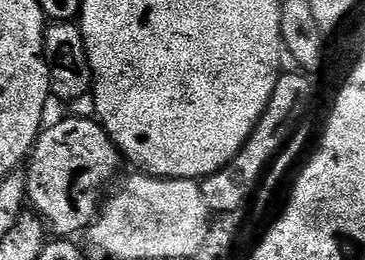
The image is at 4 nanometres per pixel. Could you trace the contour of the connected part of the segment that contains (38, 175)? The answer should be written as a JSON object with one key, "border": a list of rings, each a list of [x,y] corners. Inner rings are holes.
{"border":[[[70,116],[54,125],[43,127],[30,149],[25,165],[26,198],[29,207],[41,216],[47,229],[58,238],[74,238],[77,232],[89,229],[100,211],[98,195],[102,187],[124,164],[124,157],[114,145],[114,139],[97,119],[85,120]]]}

